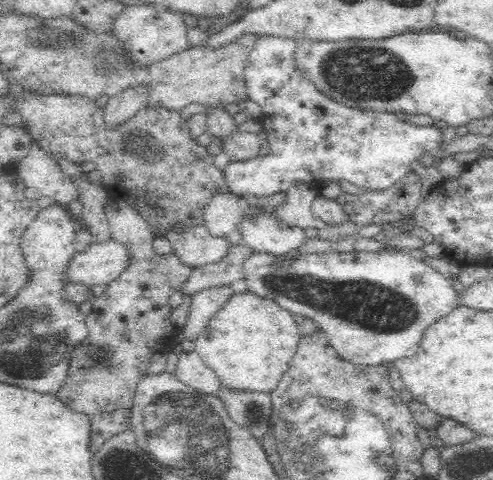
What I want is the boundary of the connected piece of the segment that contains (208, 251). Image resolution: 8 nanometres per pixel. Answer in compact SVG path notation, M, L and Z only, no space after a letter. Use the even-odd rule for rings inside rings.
M193 225L186 227L182 234L166 229L161 237L171 243L172 252L176 253L188 266L218 263L231 249L226 237L212 235L206 226Z

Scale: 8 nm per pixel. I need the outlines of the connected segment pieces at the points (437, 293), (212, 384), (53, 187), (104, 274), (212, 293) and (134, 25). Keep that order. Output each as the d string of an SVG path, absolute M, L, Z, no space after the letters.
M380 248L380 250L376 250L376 252L366 252L365 250L358 250L352 252L330 252L326 251L324 253L307 253L307 254L300 254L300 255L293 255L290 256L282 256L277 257L276 255L264 253L264 252L252 252L252 254L248 254L246 258L244 258L244 262L242 262L242 279L244 279L244 282L247 284L247 290L251 293L260 295L262 298L271 298L272 300L275 300L279 303L280 306L284 307L286 310L291 311L293 315L302 315L303 317L312 319L318 326L318 329L324 331L326 333L326 336L328 337L328 342L334 347L334 350L345 360L348 362L351 362L351 364L354 365L361 365L361 366L368 366L372 367L375 365L382 365L382 366L390 366L394 360L398 360L399 358L408 358L408 356L412 356L413 354L416 354L416 346L420 344L420 334L424 332L425 328L428 328L432 323L435 323L436 321L440 320L441 318L444 318L444 316L447 316L447 314L450 314L457 306L458 306L458 299L459 301L462 300L458 298L458 294L456 294L456 290L454 287L452 287L453 281L442 275L440 272L437 272L436 270L432 269L428 264L425 264L422 259L416 259L413 258L410 253L406 253L406 251L393 251L389 252L388 250L385 250L383 248Z
M183 350L178 355L178 365L174 372L184 384L191 386L200 393L217 395L221 384L216 373L212 371L198 352Z
M36 142L14 168L28 188L36 188L40 196L48 196L56 205L66 207L79 198L71 176L64 174L50 154Z
M114 238L93 242L77 252L69 262L67 275L71 282L90 286L111 283L131 264L131 246Z
M224 285L201 290L193 294L186 323L180 328L184 338L193 341L204 330L204 327L214 314L226 304L226 300L233 293L229 285Z
M128 6L116 20L114 20L115 34L119 35L125 51L140 64L150 64L156 60L168 58L173 54L186 50L190 43L186 24L182 21L182 14L176 11L165 11L164 7Z

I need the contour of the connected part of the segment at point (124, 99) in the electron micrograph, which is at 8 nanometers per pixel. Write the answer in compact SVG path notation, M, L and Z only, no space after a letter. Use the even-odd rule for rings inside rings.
M145 86L124 90L118 96L110 98L103 110L105 128L116 130L118 126L124 125L124 122L146 108L147 99Z

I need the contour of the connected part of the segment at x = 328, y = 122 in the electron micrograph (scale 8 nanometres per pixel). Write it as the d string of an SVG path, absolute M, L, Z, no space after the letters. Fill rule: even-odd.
M258 36L249 52L243 70L244 85L248 87L249 99L262 107L260 120L270 152L266 156L256 156L256 159L229 162L223 169L223 177L230 192L247 200L262 202L276 192L286 192L296 182L316 182L318 186L324 181L347 182L356 187L384 190L408 174L412 163L440 148L445 134L433 125L414 125L402 121L399 115L352 109L324 97L297 72L296 65L292 64L294 50L294 39Z

